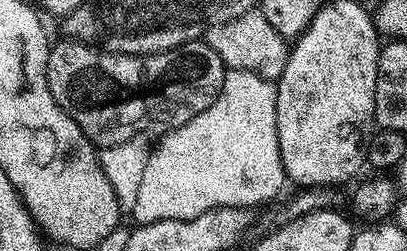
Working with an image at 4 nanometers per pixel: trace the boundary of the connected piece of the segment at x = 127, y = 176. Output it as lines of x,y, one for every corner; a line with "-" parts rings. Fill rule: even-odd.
235,68
227,71
224,82
220,86
220,94
212,102
212,106
208,106
208,110
204,110
200,114
196,114
196,118
189,120
184,128
171,128
161,137
162,144
158,144
150,152
151,133
141,132
132,138
128,138
119,144
113,144
107,148
102,148
98,154
98,161
104,170
108,182
112,186
112,190
116,193
118,206
123,213
130,214
134,208
135,221
138,224
151,224
152,222
160,222
161,220
191,220
200,214
204,214
213,208
245,208
254,210
257,204
266,204
282,187
288,184
286,171
282,165
280,158
280,142
278,141
278,123
276,122
276,94
278,93
275,81
260,78
260,74
252,74
248,70
236,70

